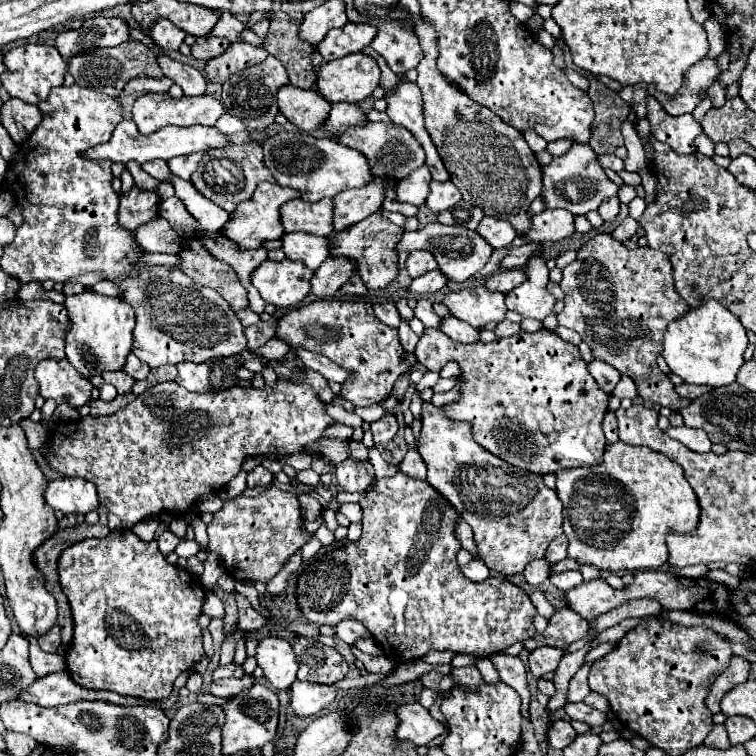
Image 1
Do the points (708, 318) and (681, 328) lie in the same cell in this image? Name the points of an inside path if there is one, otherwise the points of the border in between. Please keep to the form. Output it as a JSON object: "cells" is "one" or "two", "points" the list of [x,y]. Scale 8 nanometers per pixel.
{"cells":"one","points":[[687,330]]}

